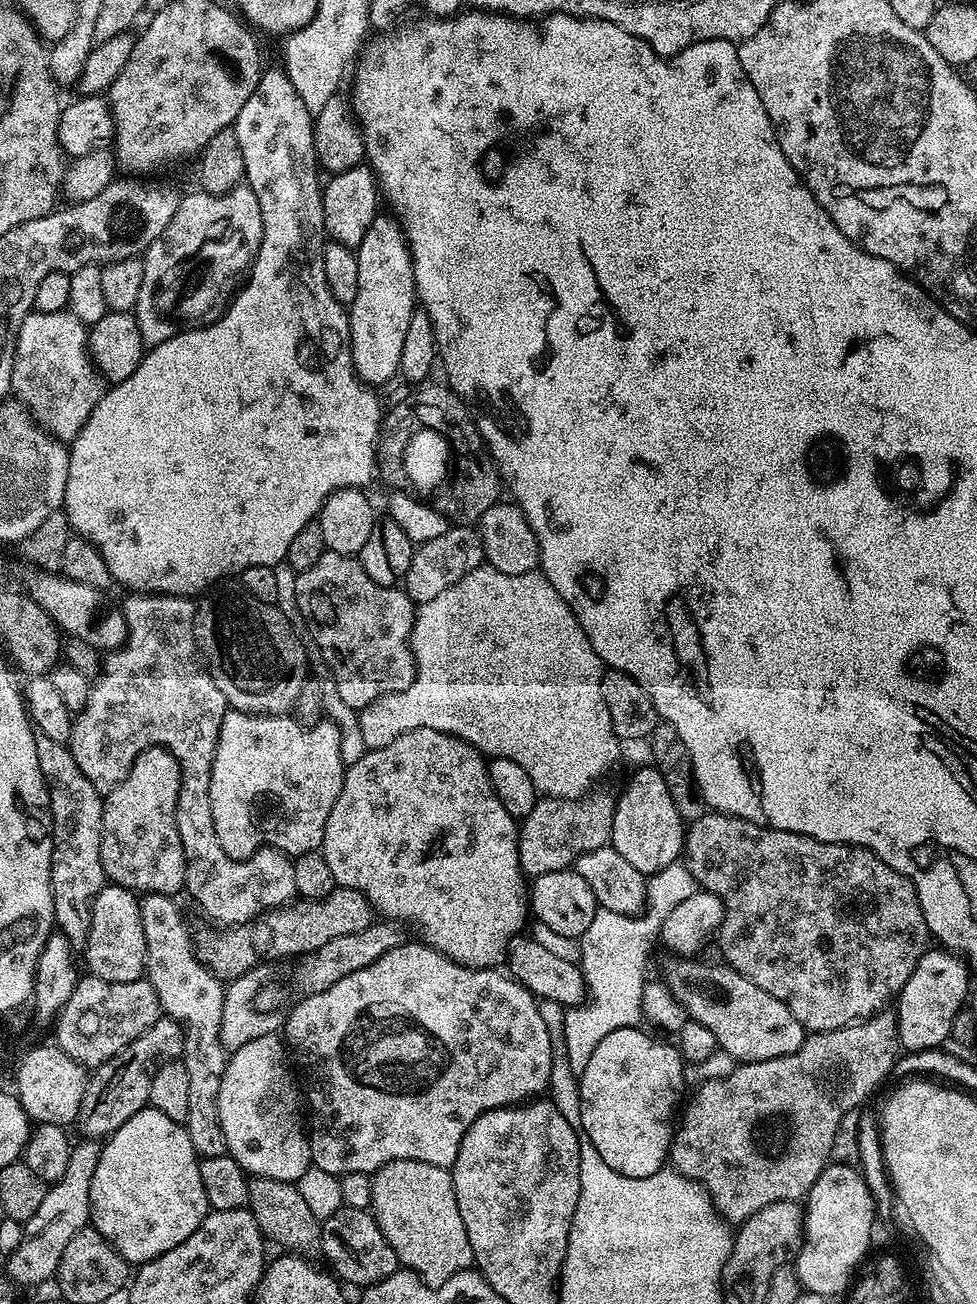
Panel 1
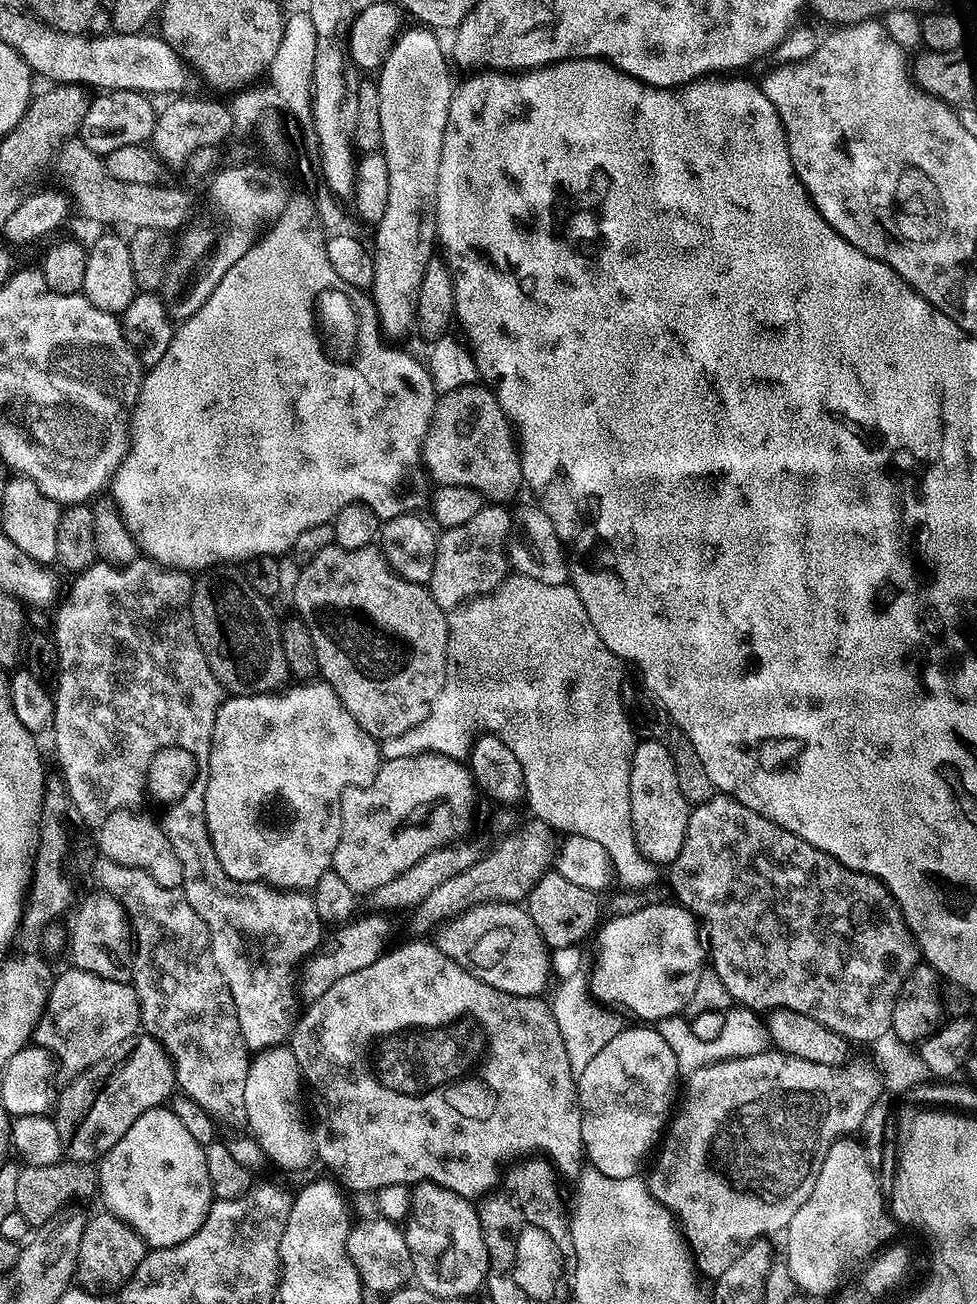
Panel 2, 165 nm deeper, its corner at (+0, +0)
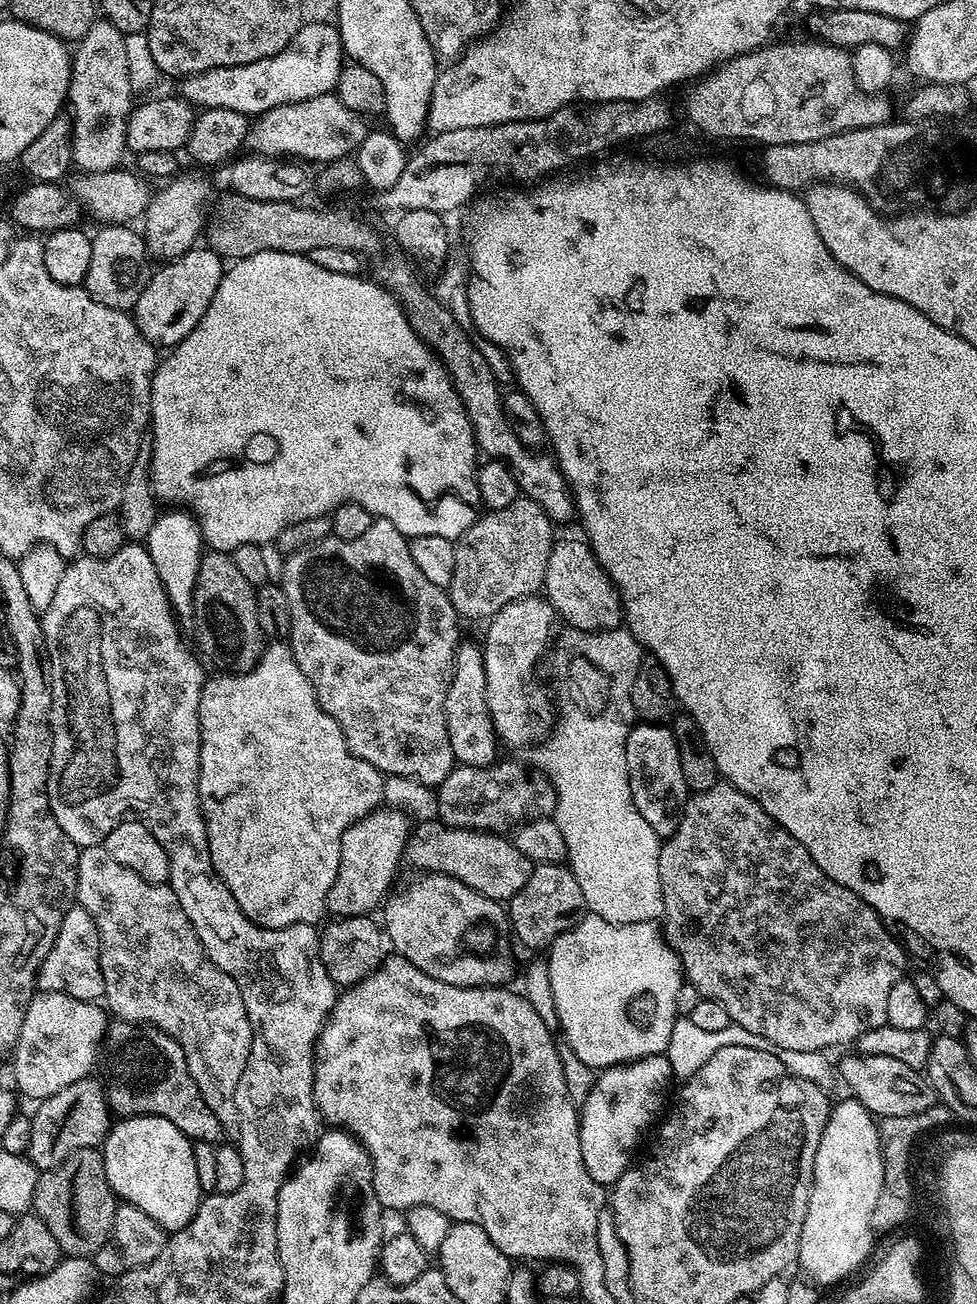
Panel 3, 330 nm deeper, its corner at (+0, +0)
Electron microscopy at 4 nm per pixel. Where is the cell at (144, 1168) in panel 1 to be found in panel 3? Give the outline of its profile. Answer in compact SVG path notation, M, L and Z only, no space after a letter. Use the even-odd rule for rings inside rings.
M130 1116L113 1123L102 1143L106 1178L112 1191L121 1201L138 1206L138 1210L150 1214L150 1218L154 1218L154 1222L158 1222L158 1226L162 1226L165 1233L182 1230L194 1218L202 1199L192 1146L193 1141L184 1136L182 1130L174 1126L174 1122L166 1122L166 1118Z

